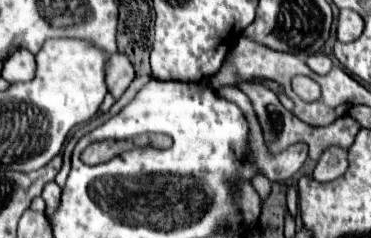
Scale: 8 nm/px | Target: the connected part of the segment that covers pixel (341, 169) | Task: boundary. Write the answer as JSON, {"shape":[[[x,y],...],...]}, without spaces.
{"shape":[[[330,146],[322,152],[316,170],[314,170],[314,180],[318,182],[330,182],[340,178],[348,170],[348,148],[340,146]]]}

